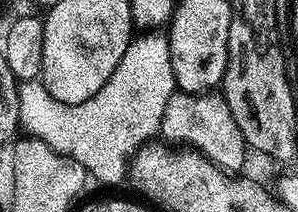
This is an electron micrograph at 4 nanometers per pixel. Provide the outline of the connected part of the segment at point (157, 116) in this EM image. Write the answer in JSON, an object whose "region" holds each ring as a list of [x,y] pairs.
{"region":[[[162,32],[141,34],[144,34],[141,38],[140,35],[133,37],[110,80],[82,104],[62,104],[54,100],[40,80],[20,82],[18,86],[20,126],[62,156],[81,160],[112,185],[122,175],[132,146],[152,133],[156,121],[161,121],[162,112],[166,112],[170,96],[177,93],[168,40],[162,40]]]}

